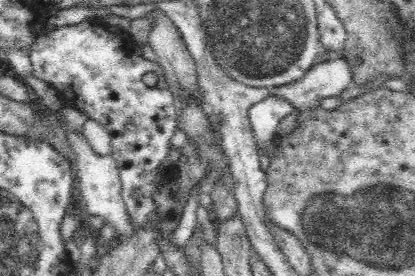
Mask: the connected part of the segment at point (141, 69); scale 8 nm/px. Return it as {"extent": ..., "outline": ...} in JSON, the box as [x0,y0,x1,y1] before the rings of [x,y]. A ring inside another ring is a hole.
{"extent":[28,18,177,227],"outline":[[[94,18],[92,20],[81,21],[78,25],[64,25],[64,27],[53,27],[47,28],[42,31],[35,41],[32,43],[30,50],[28,51],[30,62],[32,63],[33,75],[50,84],[52,88],[55,88],[59,99],[64,103],[65,106],[73,106],[80,109],[89,119],[94,119],[98,123],[101,123],[108,134],[111,136],[111,156],[116,160],[119,169],[119,178],[121,179],[121,194],[124,203],[127,207],[127,212],[132,219],[132,222],[138,227],[153,226],[155,224],[155,209],[156,202],[154,201],[153,195],[155,190],[155,171],[157,167],[170,155],[172,151],[170,148],[170,141],[174,137],[174,133],[177,131],[177,116],[176,109],[174,108],[174,97],[176,94],[173,90],[169,88],[166,78],[164,78],[164,70],[162,66],[157,62],[145,59],[141,55],[141,50],[138,48],[137,44],[133,42],[128,32],[118,31],[110,32],[108,26],[103,23],[102,19]],[[152,72],[158,76],[159,81],[157,86],[149,87],[142,81],[144,75]]]}

